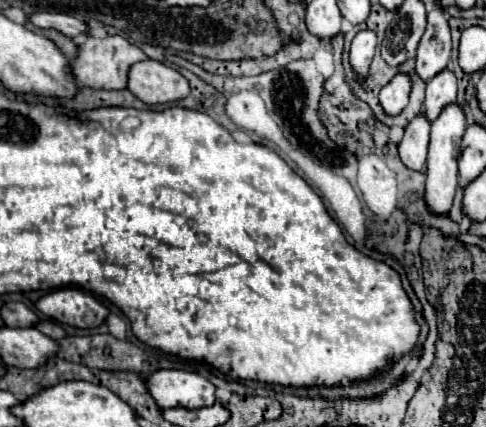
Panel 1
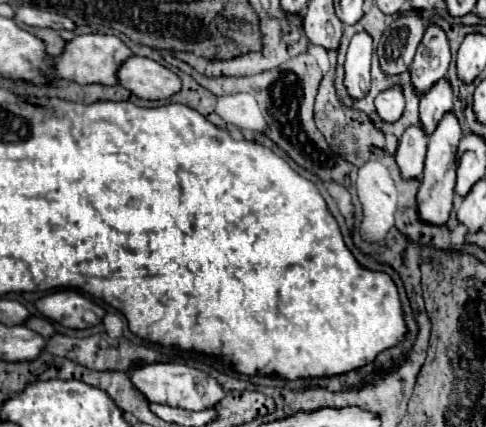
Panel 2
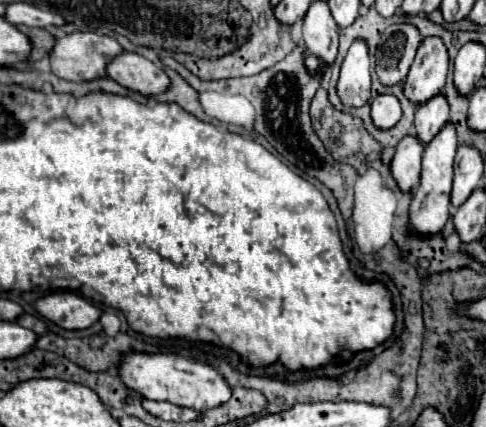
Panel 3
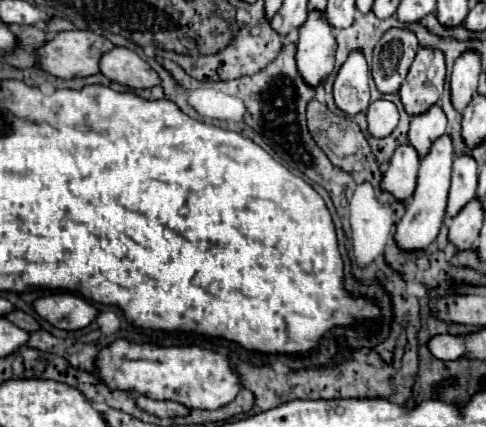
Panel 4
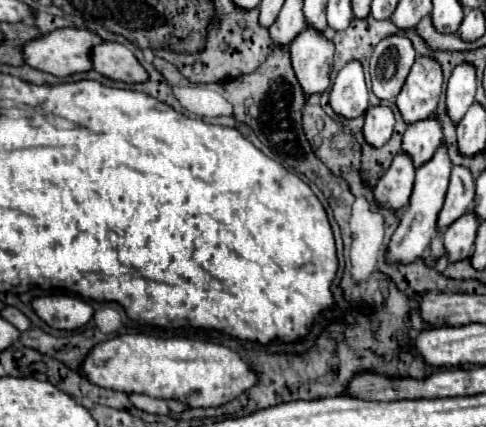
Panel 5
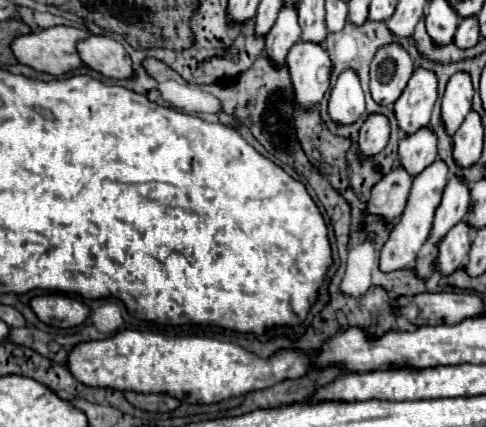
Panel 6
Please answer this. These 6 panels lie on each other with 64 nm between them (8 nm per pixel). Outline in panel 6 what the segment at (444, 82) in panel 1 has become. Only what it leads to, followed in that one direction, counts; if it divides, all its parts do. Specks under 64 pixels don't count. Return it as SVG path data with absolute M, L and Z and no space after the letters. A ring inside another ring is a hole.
M422 126L418 128L414 134L406 134L400 140L400 164L404 164L404 168L408 168L408 172L412 172L412 176L420 174L428 164L432 164L432 160L436 160L438 150L438 136L430 126Z

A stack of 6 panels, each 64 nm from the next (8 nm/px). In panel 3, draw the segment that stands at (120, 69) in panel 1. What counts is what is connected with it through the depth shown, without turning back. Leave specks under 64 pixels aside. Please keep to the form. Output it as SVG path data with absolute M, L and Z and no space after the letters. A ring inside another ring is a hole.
M74 32L56 40L56 46L50 56L50 64L52 64L52 72L64 80L90 82L96 78L106 78L108 76L106 66L122 52L124 48L110 36L94 34L94 32Z

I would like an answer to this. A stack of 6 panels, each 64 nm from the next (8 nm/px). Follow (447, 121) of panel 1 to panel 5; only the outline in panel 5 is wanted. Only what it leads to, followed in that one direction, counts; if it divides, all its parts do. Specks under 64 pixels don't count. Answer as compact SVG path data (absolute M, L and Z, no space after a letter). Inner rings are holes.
M442 142L438 146L438 150L434 152L434 156L426 164L422 164L416 172L412 198L410 198L408 206L402 210L400 224L398 224L396 232L392 234L392 240L388 244L386 256L388 256L390 262L414 262L414 260L424 256L426 248L430 246L430 240L438 232L438 214L442 210L444 196L446 196L446 190L448 190L450 170L452 170L452 162L450 162L450 156L448 156L448 148Z

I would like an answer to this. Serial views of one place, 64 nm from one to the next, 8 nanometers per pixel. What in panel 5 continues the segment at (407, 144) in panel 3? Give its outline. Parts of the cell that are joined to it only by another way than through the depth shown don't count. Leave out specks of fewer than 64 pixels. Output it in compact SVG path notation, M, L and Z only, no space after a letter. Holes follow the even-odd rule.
M398 152L388 172L378 180L374 188L376 202L394 210L402 210L408 204L414 188L414 174L416 174L416 168L414 168L412 156L406 152Z

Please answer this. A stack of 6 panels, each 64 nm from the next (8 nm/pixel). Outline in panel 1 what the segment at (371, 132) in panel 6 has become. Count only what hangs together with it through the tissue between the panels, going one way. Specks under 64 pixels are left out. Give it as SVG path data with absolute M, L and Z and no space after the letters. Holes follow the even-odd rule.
M396 74L380 92L380 104L382 108L390 114L396 116L404 110L404 106L408 104L408 96L410 96L410 76L408 74Z

